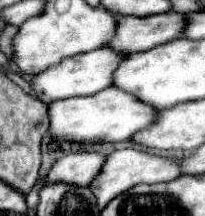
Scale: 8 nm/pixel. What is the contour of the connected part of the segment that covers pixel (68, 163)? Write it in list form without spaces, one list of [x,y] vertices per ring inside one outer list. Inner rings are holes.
[[[99,152],[67,154],[53,164],[47,182],[73,182],[77,186],[89,186],[101,172],[105,156]]]

